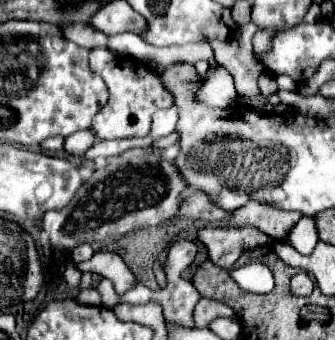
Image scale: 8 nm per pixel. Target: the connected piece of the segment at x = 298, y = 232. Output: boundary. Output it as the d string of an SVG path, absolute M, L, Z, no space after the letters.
M305 216L297 222L297 226L291 230L291 234L287 236L287 242L299 252L299 254L311 254L313 248L319 242L319 232L317 232L317 224L315 218Z

